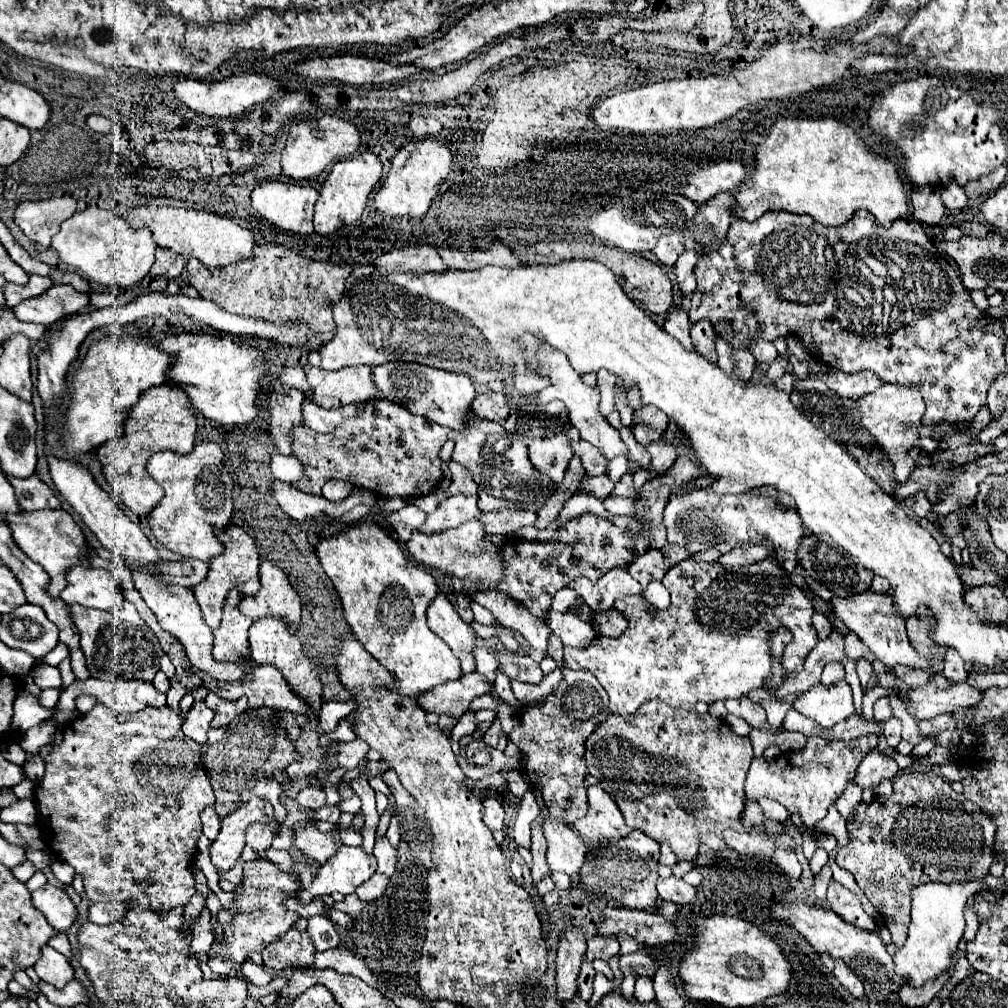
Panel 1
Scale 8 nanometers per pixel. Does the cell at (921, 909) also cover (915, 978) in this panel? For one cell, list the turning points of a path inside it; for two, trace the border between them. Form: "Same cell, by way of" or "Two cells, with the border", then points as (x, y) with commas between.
Same cell, by way of (913, 969)

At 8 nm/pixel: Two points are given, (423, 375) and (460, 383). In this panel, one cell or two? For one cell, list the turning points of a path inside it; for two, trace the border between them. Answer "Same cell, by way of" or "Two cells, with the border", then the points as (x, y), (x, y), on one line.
Same cell, by way of (441, 379)

